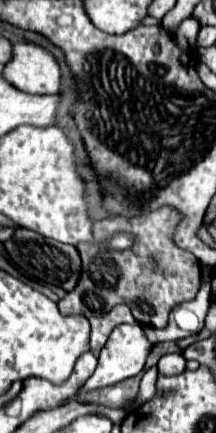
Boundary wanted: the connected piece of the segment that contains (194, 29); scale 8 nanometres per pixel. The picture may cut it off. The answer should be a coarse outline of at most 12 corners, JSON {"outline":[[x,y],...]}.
{"outline":[[193,18],[181,22],[175,32],[175,40],[187,46],[187,40],[195,40],[199,32],[199,22]]}

